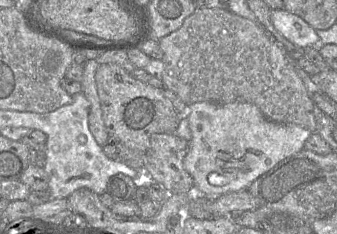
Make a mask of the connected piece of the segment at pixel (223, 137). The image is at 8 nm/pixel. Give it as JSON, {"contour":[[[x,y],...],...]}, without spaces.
{"contour":[[[196,102],[187,106],[185,116],[191,130],[191,140],[184,158],[184,168],[193,178],[194,192],[211,200],[229,192],[247,190],[254,180],[280,161],[304,149],[304,143],[312,133],[297,124],[273,122],[267,119],[255,104],[249,102]]]}

